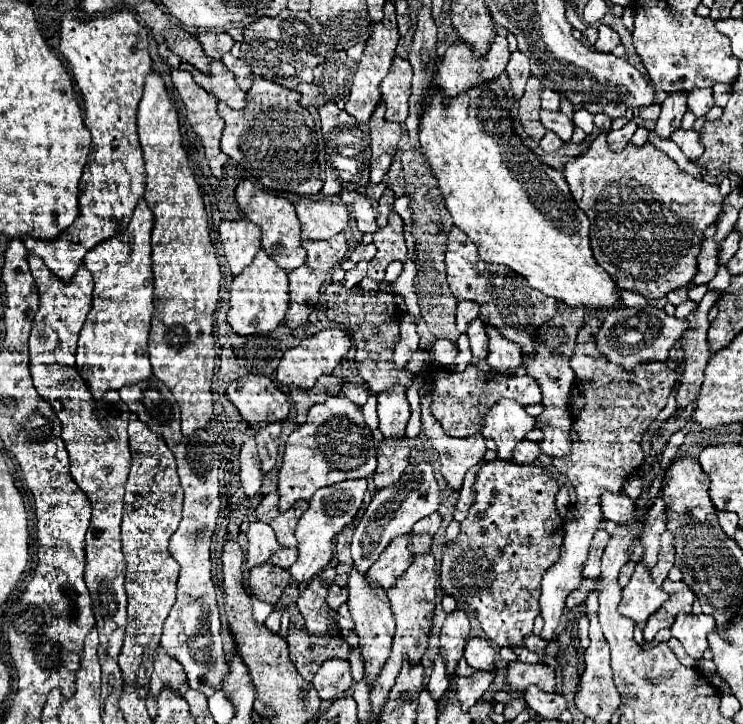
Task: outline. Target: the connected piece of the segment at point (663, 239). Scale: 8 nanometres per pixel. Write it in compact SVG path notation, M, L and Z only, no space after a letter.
M601 130L583 154L569 158L563 170L577 206L591 220L595 260L615 278L619 288L637 292L647 300L663 298L675 288L689 288L697 274L697 256L705 240L705 230L715 224L723 212L725 196L721 196L717 184L707 184L685 174L667 154L655 150L651 144L635 146L629 142L621 152L613 152L607 144L607 134L609 130Z

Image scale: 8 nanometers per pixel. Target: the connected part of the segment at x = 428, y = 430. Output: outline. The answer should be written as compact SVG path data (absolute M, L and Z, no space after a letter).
M421 388L421 432L433 442L441 458L441 474L449 488L459 490L463 476L469 468L479 464L485 456L485 438L477 432L467 438L451 438L435 424L433 414L429 412L431 398L427 398L427 388Z

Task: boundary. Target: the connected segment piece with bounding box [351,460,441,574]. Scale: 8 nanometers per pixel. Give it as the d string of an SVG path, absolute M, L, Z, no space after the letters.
M423 460L419 464L407 466L403 472L403 478L399 478L399 482L395 486L381 490L373 496L359 526L355 528L355 534L351 540L351 556L353 556L355 568L359 568L359 572L365 574L369 570L369 566L379 558L379 554L383 552L387 542L391 542L391 538L395 538L399 534L409 534L417 520L421 520L437 510L439 500L441 500L441 492L437 488L437 480L433 476L431 462Z

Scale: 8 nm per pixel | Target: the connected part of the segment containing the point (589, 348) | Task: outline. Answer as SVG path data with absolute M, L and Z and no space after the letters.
M577 344L571 358L571 368L581 382L585 406L577 410L569 430L571 452L567 456L553 458L553 466L573 484L577 492L577 504L571 508L573 520L565 524L561 556L545 572L541 582L541 616L545 620L541 632L543 640L553 640L555 628L565 608L565 598L583 580L581 570L587 562L593 534L603 520L603 510L599 504L601 494L621 494L623 482L643 464L645 456L641 450L641 438L649 424L665 408L667 396L677 380L677 372L671 370L665 362L639 362L635 370L629 372L601 356L595 344Z

